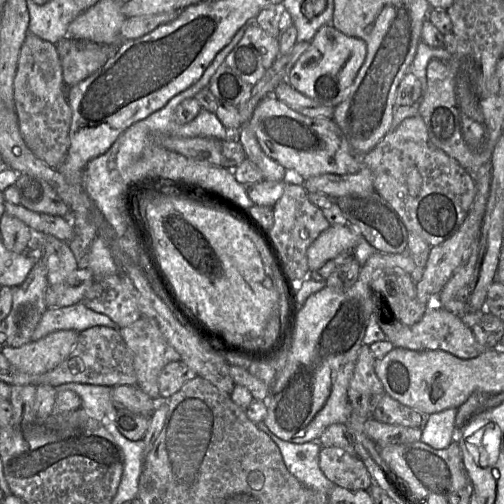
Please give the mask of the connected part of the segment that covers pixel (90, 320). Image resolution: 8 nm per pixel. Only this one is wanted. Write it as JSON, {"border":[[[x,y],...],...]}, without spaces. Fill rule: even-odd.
{"border":[[[83,302],[59,307],[48,308],[32,334],[32,341],[60,330],[74,330],[79,333],[94,327],[106,326],[119,331],[119,326],[107,315],[89,309]]]}

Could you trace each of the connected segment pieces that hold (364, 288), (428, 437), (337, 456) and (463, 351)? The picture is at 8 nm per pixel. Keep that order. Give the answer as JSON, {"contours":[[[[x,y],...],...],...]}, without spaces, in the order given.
{"contours":[[[[376,252],[361,267],[355,284],[347,291],[325,287],[311,295],[300,308],[296,330],[282,373],[270,388],[265,424],[278,438],[301,444],[317,441],[331,424],[345,424],[352,412],[348,387],[363,338],[373,313],[371,279],[377,270],[399,268],[411,274],[416,266],[411,256]]],[[[449,408],[429,414],[420,441],[435,449],[447,448],[454,441],[454,422],[457,412],[457,408]]],[[[322,447],[319,467],[335,485],[349,490],[369,490],[371,477],[363,462],[338,447]]],[[[433,304],[419,322],[412,326],[403,327],[393,337],[388,337],[387,340],[394,345],[394,348],[414,351],[440,350],[464,360],[476,358],[486,351],[476,341],[471,328],[462,321],[460,315],[440,308],[437,304]]]]}

